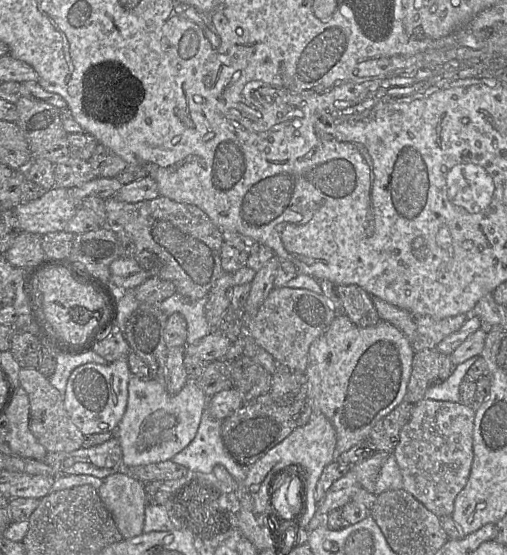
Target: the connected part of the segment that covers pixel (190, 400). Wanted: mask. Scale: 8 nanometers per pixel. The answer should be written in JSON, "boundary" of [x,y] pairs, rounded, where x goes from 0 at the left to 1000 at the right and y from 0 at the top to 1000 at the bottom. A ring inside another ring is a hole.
{"boundary":[[[256,674],[249,741],[233,766],[243,840],[258,841],[337,829],[383,791],[408,721],[410,717],[383,685],[371,685],[353,708],[337,712],[325,695],[308,685],[278,685]]]}

